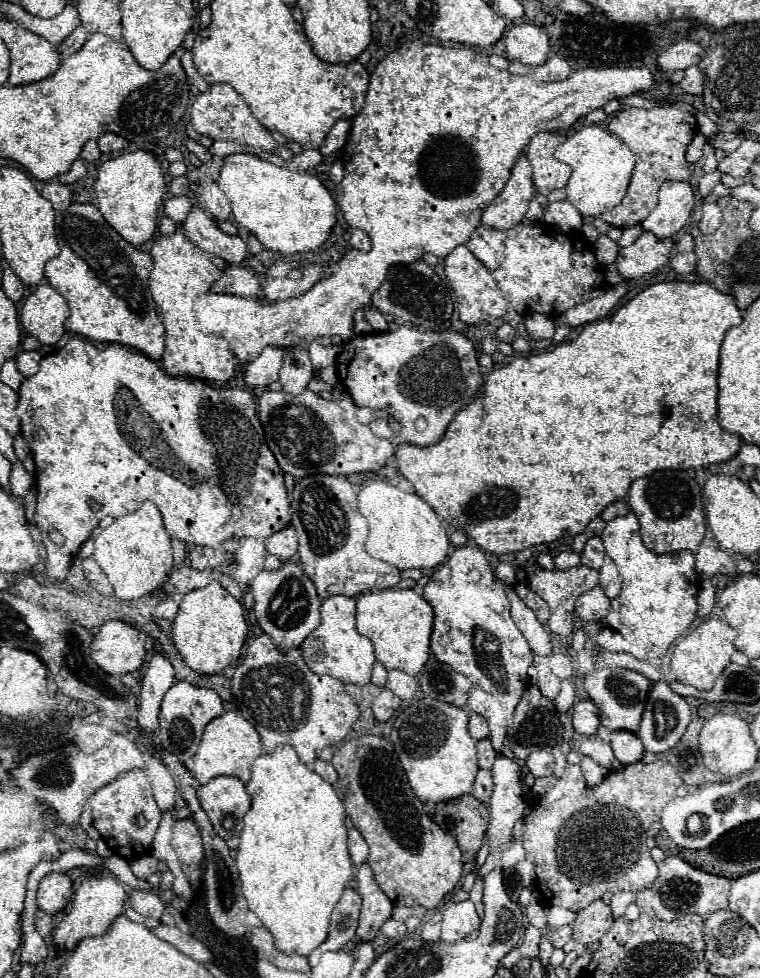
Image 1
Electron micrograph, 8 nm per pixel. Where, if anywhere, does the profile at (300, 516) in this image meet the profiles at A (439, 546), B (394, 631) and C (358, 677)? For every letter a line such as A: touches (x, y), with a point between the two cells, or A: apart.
A: touches (368, 534)
B: touches (376, 590)
C: touches (340, 594)

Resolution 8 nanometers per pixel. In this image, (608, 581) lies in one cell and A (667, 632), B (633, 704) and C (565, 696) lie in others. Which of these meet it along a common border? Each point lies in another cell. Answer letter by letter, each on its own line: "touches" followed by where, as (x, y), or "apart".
A: touches (618, 575)
B: apart
C: apart

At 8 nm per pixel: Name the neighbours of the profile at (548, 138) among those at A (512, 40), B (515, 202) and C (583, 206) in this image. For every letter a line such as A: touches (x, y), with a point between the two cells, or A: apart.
A: apart
B: touches (531, 172)
C: touches (560, 160)

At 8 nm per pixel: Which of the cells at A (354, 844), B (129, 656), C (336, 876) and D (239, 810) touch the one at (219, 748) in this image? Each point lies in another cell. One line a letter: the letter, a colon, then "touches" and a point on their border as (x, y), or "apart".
A: apart
B: apart
C: touches (251, 767)
D: touches (224, 774)

